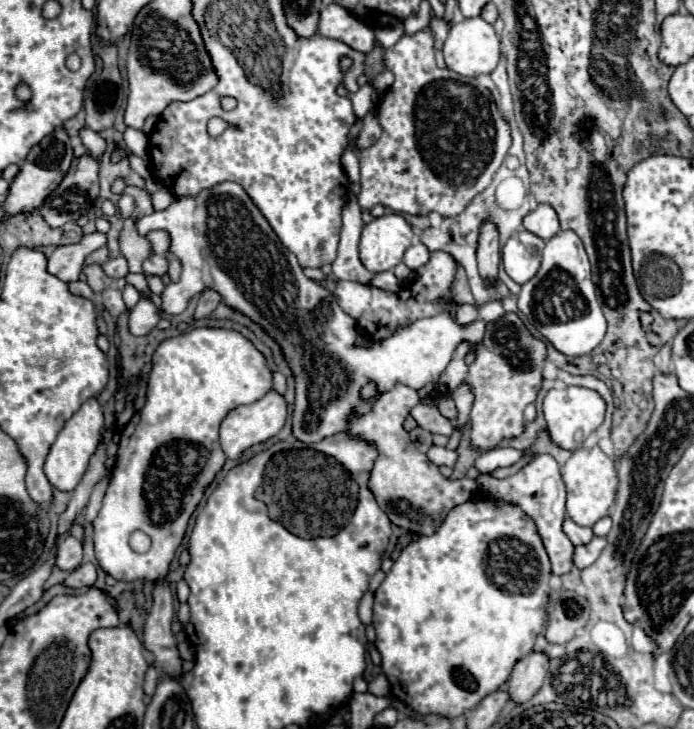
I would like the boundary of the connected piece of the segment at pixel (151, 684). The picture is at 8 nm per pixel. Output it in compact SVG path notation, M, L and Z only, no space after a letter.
M151 665L149 671L147 671L147 675L145 675L145 687L143 687L145 693L147 693L147 695L153 695L157 683L159 683L159 671Z

